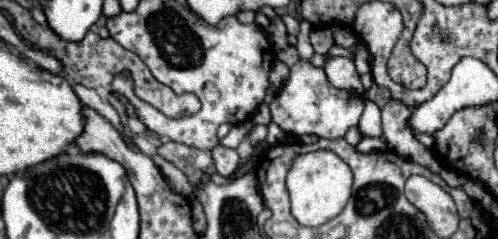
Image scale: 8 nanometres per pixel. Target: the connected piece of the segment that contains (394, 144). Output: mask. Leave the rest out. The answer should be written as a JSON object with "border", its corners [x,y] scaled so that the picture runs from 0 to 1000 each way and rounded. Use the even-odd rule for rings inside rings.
{"border":[[[785,410],[769,444],[769,460],[765,460],[769,561],[773,561],[781,628],[789,628],[793,644],[801,644],[817,669],[829,669],[829,678],[857,695],[865,720],[886,720],[886,686],[873,661],[873,636],[853,619],[829,569],[829,544],[821,527],[825,477],[829,477],[829,460],[793,410]]]}

